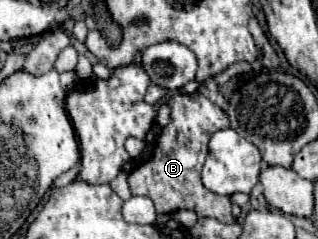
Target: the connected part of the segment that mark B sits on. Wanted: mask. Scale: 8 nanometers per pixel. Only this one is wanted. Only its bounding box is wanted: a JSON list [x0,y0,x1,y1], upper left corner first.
[128,91,234,223]

